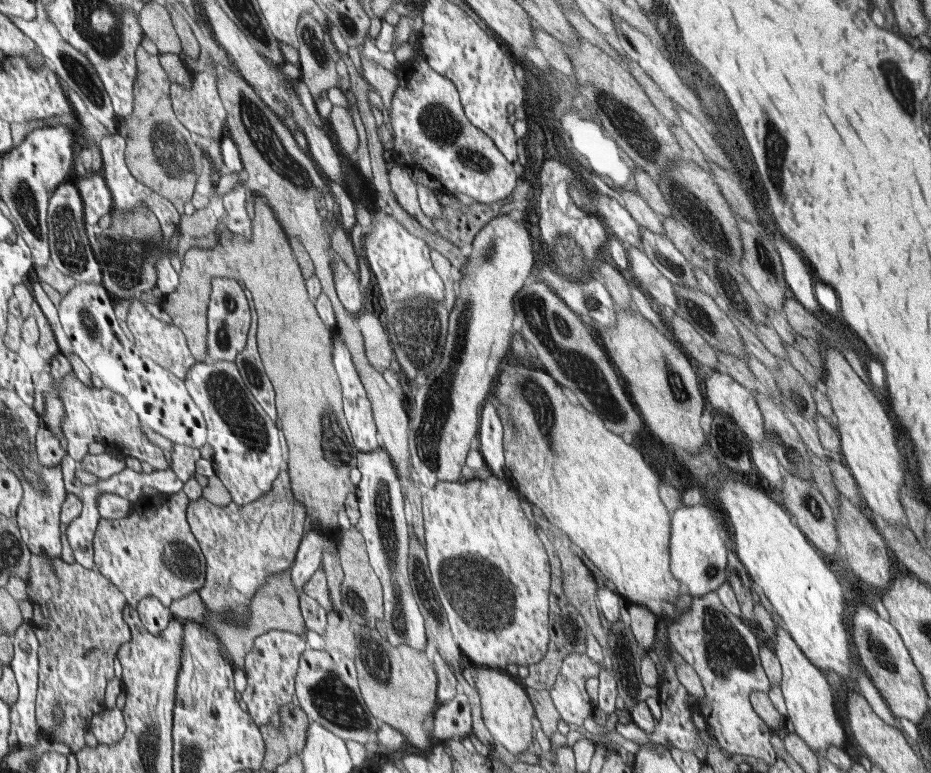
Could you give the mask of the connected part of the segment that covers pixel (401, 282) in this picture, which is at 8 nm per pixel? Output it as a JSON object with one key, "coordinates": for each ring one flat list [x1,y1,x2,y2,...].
{"coordinates":[[380,210,373,213,371,228,365,231,363,242,370,272,380,287,386,306,392,301,420,295,430,296,434,300,440,300,444,296,445,284,432,266,427,242,422,242,422,239,410,234,390,211]]}

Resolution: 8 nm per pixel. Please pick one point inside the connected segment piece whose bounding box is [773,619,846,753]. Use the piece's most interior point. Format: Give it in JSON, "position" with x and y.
{"position":[808,696]}

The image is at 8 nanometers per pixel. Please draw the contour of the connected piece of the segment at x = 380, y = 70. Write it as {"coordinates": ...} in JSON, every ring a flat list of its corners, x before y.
{"coordinates":[[360,56,360,58,364,78,376,88,377,94,383,99,386,114,390,114,392,96,394,96,394,90,398,88,398,77,382,64,363,56]]}

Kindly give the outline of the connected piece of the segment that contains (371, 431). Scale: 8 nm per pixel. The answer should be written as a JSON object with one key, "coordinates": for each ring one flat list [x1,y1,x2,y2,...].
{"coordinates":[[338,336,334,340,334,359,337,374,341,377,341,390,344,394,344,412,354,444,362,453,380,447,380,434,373,417,372,402,368,398,365,384,357,372,356,364,348,346]]}

